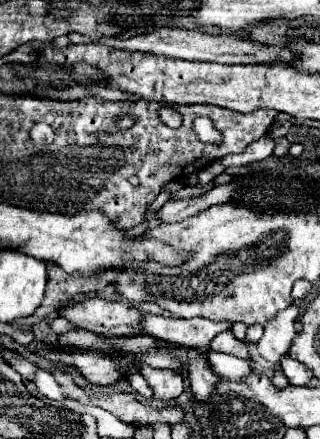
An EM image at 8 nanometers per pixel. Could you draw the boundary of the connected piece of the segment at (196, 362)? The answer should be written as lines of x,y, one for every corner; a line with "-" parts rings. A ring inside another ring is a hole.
188,348
188,364
190,364
190,386
198,400
206,400
212,394
212,386
218,382
216,374
208,366
208,358
198,348

